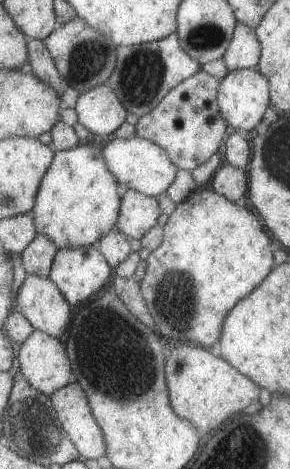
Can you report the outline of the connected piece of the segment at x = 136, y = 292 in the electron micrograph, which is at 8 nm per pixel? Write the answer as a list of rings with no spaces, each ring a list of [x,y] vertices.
[[[131,277],[113,278],[113,288],[117,295],[123,299],[127,307],[131,307],[131,311],[135,311],[135,315],[139,315],[139,319],[143,319],[149,327],[155,329],[155,319],[151,317],[147,301],[143,296],[142,283]]]

